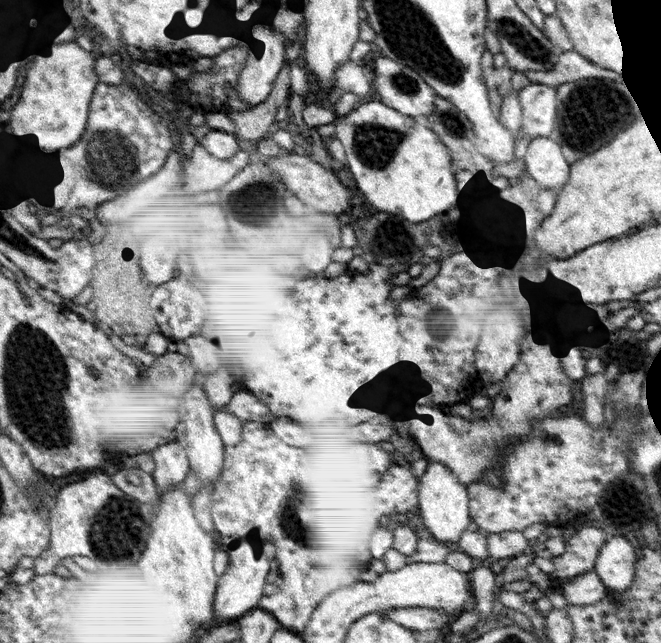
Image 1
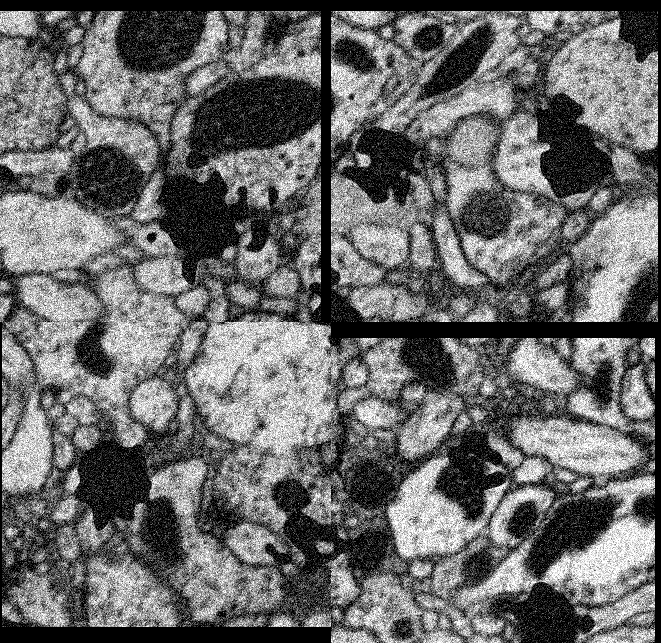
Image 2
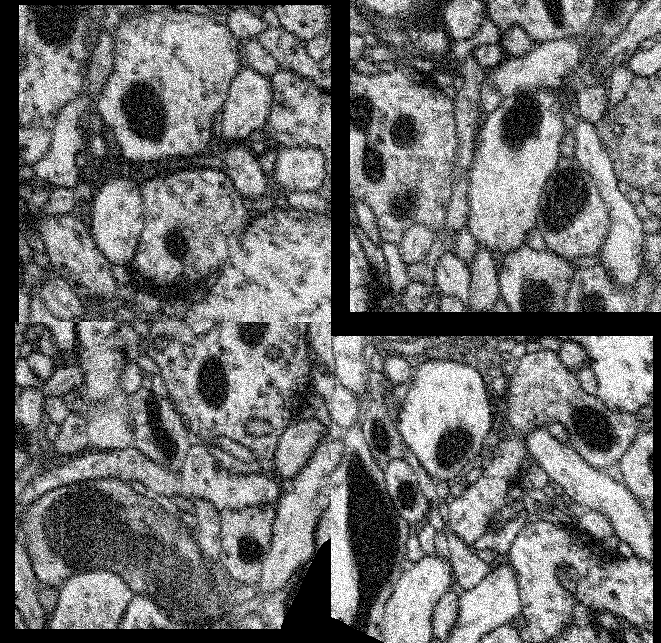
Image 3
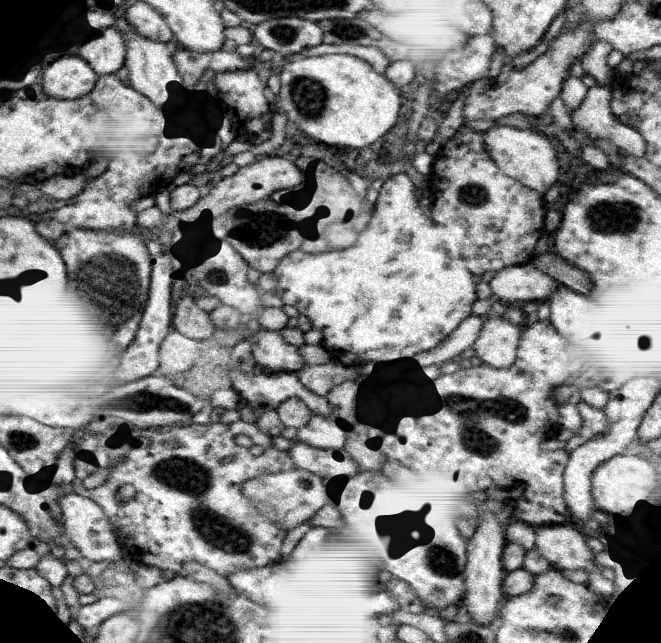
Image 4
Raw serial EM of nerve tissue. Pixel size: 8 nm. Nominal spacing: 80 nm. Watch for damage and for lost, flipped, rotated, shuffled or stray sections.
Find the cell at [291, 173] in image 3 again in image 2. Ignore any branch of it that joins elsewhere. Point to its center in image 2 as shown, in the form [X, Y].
[156, 403]

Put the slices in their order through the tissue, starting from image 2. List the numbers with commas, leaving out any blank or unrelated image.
2, 1, 4, 3

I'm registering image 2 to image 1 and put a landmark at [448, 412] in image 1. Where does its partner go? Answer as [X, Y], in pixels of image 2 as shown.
[201, 492]

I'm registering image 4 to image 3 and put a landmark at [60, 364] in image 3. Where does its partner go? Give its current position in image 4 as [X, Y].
[260, 341]

